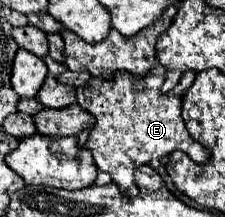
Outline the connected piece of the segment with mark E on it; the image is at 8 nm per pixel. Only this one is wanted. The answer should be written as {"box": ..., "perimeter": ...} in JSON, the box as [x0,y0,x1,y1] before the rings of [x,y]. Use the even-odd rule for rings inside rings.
{"box":[76,71,208,197],"perimeter":[[[118,71],[116,79],[100,79],[92,77],[86,85],[76,89],[78,105],[94,115],[96,125],[90,131],[86,141],[86,149],[92,151],[92,159],[98,171],[104,171],[112,177],[112,181],[120,187],[120,191],[128,197],[138,195],[138,187],[134,183],[134,169],[150,163],[152,159],[162,159],[172,151],[184,151],[192,161],[206,163],[208,151],[190,137],[184,121],[182,121],[182,95],[194,83],[196,73],[186,71],[180,83],[168,91],[166,95],[152,89],[134,91],[134,77],[126,71]]]}

